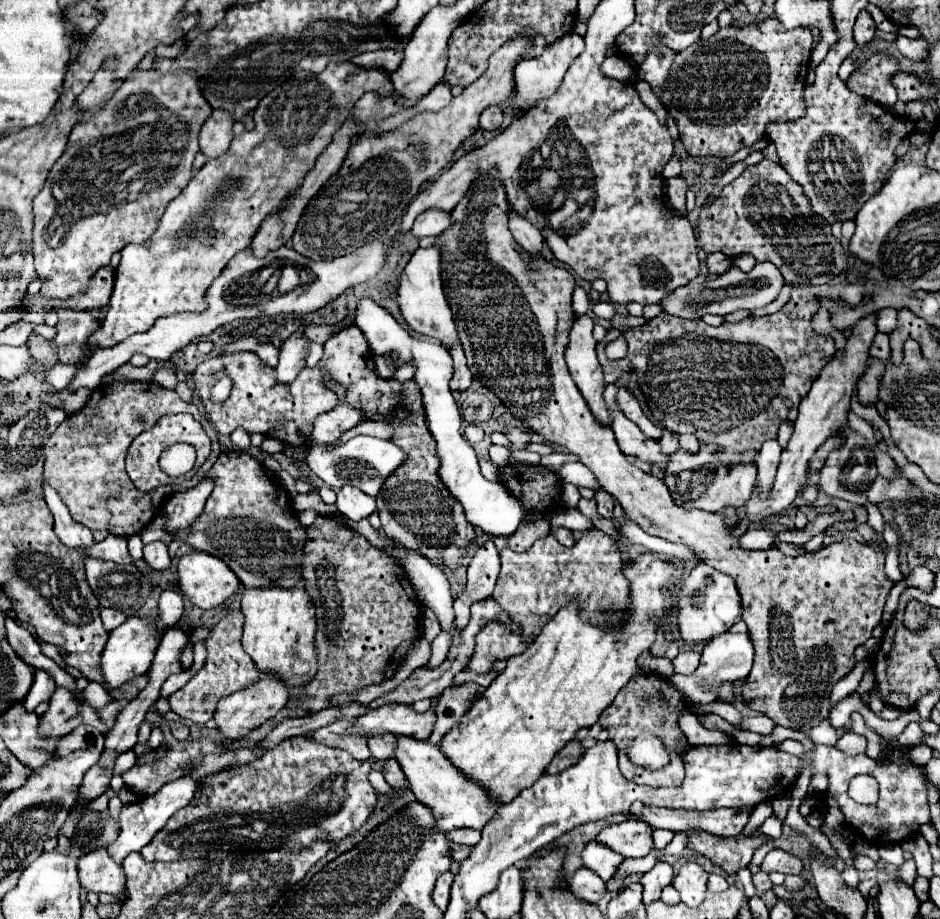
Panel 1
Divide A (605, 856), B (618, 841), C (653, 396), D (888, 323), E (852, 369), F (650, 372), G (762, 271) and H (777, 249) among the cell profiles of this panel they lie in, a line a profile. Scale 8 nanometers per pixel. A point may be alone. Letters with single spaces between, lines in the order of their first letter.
A
B
C F
D
E
G
H

